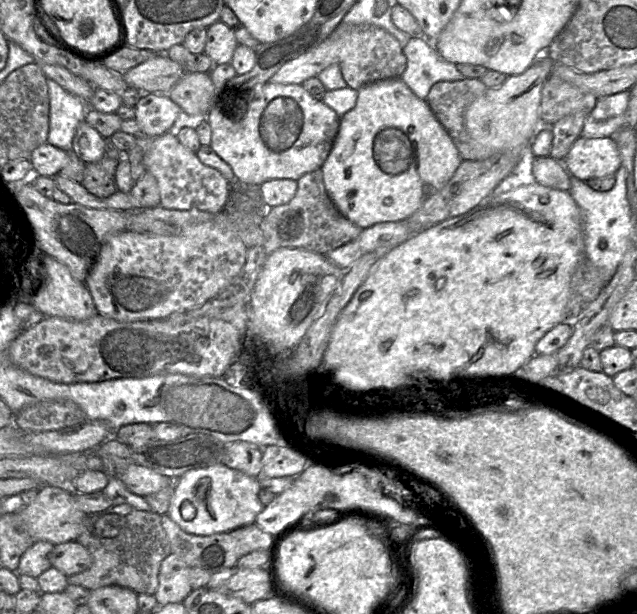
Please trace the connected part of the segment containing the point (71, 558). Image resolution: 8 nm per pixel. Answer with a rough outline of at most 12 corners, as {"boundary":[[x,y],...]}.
{"boundary":[[78,540],[54,545],[52,566],[70,577],[92,565]]}

